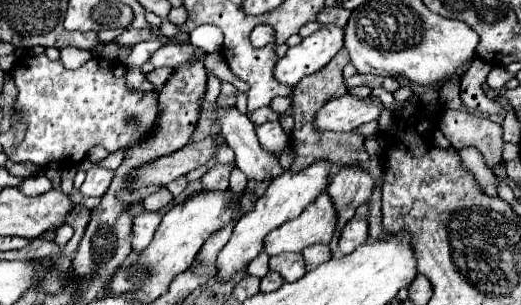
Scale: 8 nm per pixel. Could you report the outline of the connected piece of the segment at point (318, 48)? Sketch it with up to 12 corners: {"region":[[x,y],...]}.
{"region":[[323,25],[273,67],[295,87],[343,47],[343,29]]}

